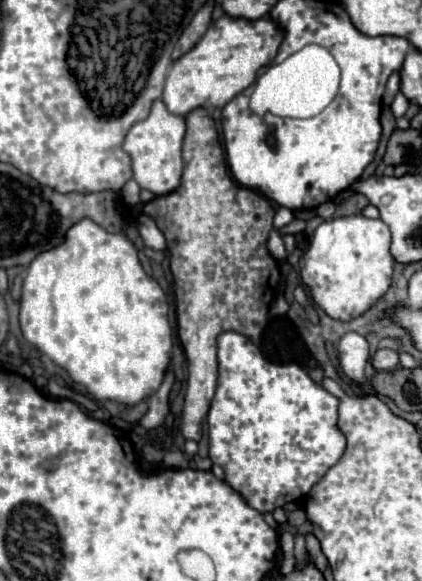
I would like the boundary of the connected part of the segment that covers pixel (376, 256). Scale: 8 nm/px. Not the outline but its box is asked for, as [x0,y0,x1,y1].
[299,214,393,322]

